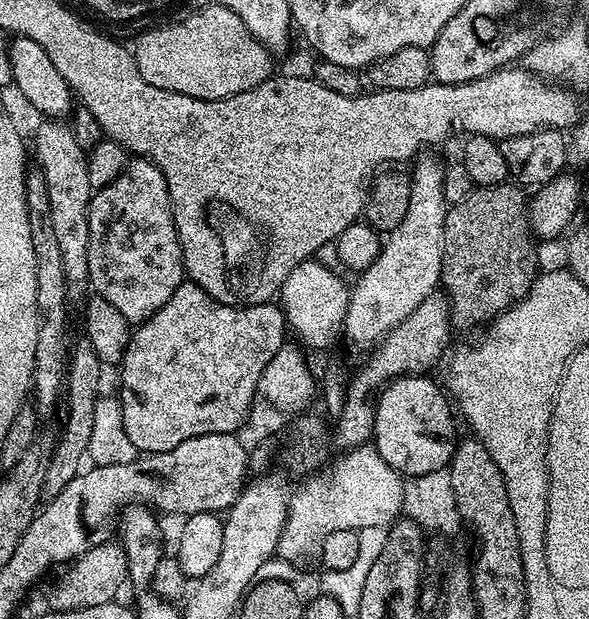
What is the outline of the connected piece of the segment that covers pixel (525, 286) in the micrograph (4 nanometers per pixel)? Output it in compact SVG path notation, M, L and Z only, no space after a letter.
M515 183L482 185L473 188L462 203L449 208L444 220L444 258L440 272L442 291L448 296L450 325L456 329L476 329L487 326L511 305L517 305L536 281L536 244L528 219L529 198L525 190Z

